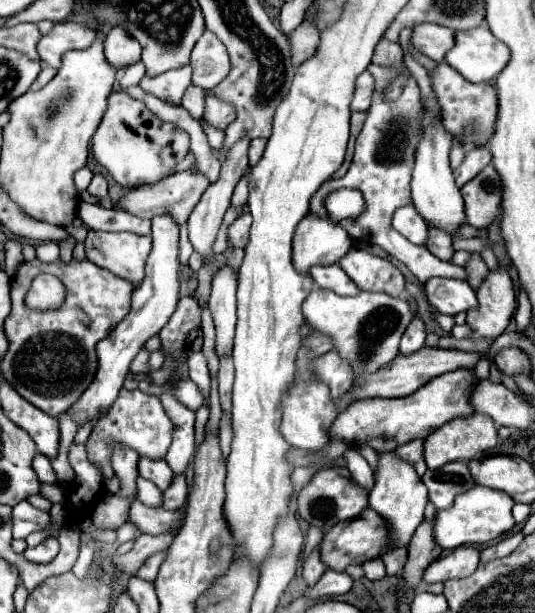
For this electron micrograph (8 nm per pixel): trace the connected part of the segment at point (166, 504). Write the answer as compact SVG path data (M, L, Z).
M178 475L178 477L174 477L174 481L168 487L168 491L164 491L162 507L168 509L168 511L174 511L174 509L178 509L184 503L186 495L188 495L188 491L186 491L186 477Z

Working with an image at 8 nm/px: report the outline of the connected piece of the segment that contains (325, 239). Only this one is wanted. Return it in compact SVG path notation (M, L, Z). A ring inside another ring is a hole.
M306 215L296 227L292 263L302 275L310 275L314 265L332 265L352 247L350 235L336 225L336 219Z

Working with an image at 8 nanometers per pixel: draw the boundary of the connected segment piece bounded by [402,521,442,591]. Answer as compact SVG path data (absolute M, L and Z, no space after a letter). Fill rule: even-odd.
M424 521L416 529L416 533L408 545L408 561L406 561L406 567L402 571L406 589L416 591L420 587L422 577L424 577L424 569L432 561L436 561L440 557L440 553L442 553L442 549L432 539L432 523Z

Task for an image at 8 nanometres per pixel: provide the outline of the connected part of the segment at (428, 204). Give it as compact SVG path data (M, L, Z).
M424 111L422 139L416 149L416 165L412 173L412 203L428 225L436 225L436 229L444 229L450 237L456 237L458 229L466 225L466 213L464 213L464 201L460 189L456 187L452 169L448 165L450 147L452 147L452 135L444 131L440 119Z

